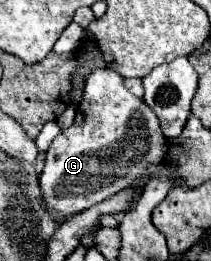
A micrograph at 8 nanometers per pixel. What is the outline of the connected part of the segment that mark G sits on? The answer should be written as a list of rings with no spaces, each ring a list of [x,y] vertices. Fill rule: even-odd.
[[[95,69],[85,81],[85,93],[81,105],[77,107],[75,123],[69,129],[63,129],[47,151],[45,169],[39,177],[45,207],[61,223],[71,215],[81,213],[103,199],[109,199],[113,193],[129,187],[143,169],[147,169],[149,165],[159,165],[163,161],[163,143],[165,137],[161,133],[157,115],[145,105],[143,99],[137,99],[125,89],[123,77],[113,69]]]

